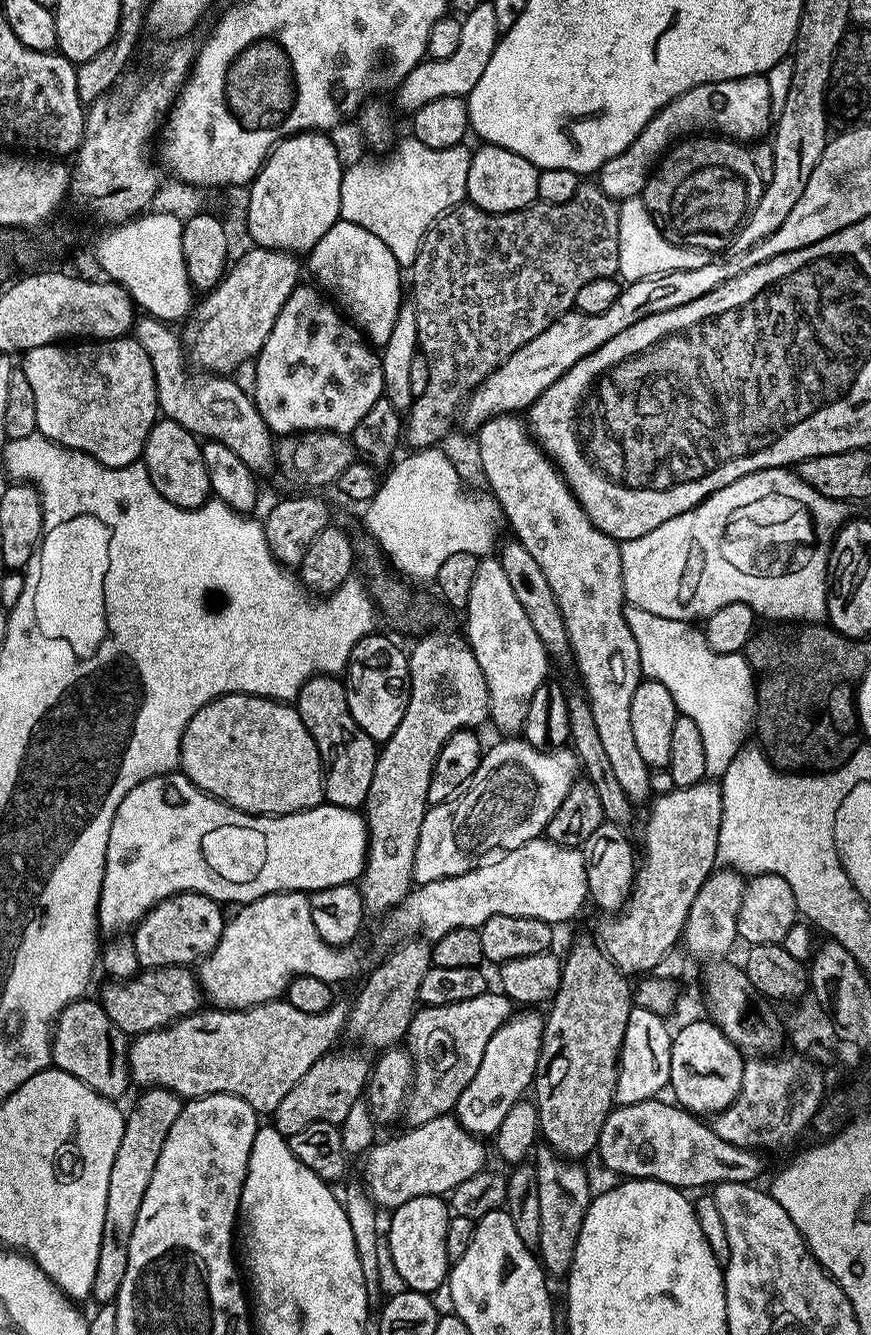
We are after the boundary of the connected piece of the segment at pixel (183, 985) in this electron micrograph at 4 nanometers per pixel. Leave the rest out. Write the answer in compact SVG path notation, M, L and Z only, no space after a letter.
M188 966L153 968L141 971L127 982L108 982L104 988L104 997L102 997L102 1003L108 1017L132 1038L141 1036L143 1032L153 1032L164 1028L176 1020L181 1020L184 1016L191 1016L201 1007L200 1000L202 1001L202 993L197 973Z

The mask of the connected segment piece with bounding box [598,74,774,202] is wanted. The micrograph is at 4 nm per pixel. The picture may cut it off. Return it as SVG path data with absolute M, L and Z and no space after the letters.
M767 75L743 76L694 86L686 90L686 94L674 98L666 107L658 110L658 114L654 114L654 118L646 122L642 134L638 134L638 138L634 138L634 142L630 142L630 146L626 146L622 154L610 158L610 162L600 167L598 173L600 189L617 202L640 196L644 187L648 185L648 177L659 164L660 157L681 138L697 130L719 134L737 142L749 142L748 140L758 139L767 128L769 131L773 124L774 109Z

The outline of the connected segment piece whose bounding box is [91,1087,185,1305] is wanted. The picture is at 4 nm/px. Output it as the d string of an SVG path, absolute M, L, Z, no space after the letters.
M145 1088L139 1093L141 1096L132 1104L132 1109L127 1109L124 1117L124 1129L122 1130L122 1142L118 1142L118 1154L114 1154L114 1166L110 1170L110 1186L106 1189L106 1222L102 1222L102 1246L98 1246L98 1270L94 1274L94 1286L92 1287L91 1299L97 1305L113 1303L118 1294L118 1290L122 1286L122 1278L126 1278L126 1266L130 1262L130 1237L134 1234L134 1222L138 1218L138 1210L142 1206L142 1198L146 1194L146 1186L150 1186L150 1178L154 1174L154 1166L158 1166L158 1154L162 1154L162 1145L166 1143L166 1134L170 1134L170 1126L174 1126L174 1122L178 1118L178 1114L184 1109L185 1101L169 1088Z

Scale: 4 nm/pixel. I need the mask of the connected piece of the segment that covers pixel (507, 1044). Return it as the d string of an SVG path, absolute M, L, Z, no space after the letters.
M536 1010L521 1012L524 1012L521 1016L519 1014L509 1016L507 1022L494 1032L494 1038L490 1038L490 1042L486 1042L486 1054L482 1054L482 1066L478 1066L478 1074L474 1074L474 1078L470 1078L470 1086L466 1086L466 1090L462 1090L456 1103L454 1109L456 1119L473 1136L495 1137L498 1126L502 1126L502 1118L506 1118L510 1106L514 1106L522 1099L527 1093L524 1092L527 1088L529 1091L533 1087L538 1058L540 1057L540 1047L544 1037L544 1016L541 1013L536 1013L539 1012Z

